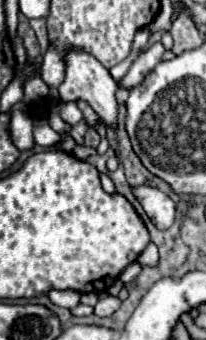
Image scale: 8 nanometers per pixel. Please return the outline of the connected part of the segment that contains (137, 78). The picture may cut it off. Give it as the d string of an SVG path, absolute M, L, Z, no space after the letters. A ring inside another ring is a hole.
M160 42L150 46L150 50L146 50L142 56L138 56L138 60L126 72L126 76L122 80L118 80L118 86L124 90L132 90L136 84L140 84L144 80L144 76L160 62L162 52L164 52L164 46Z

